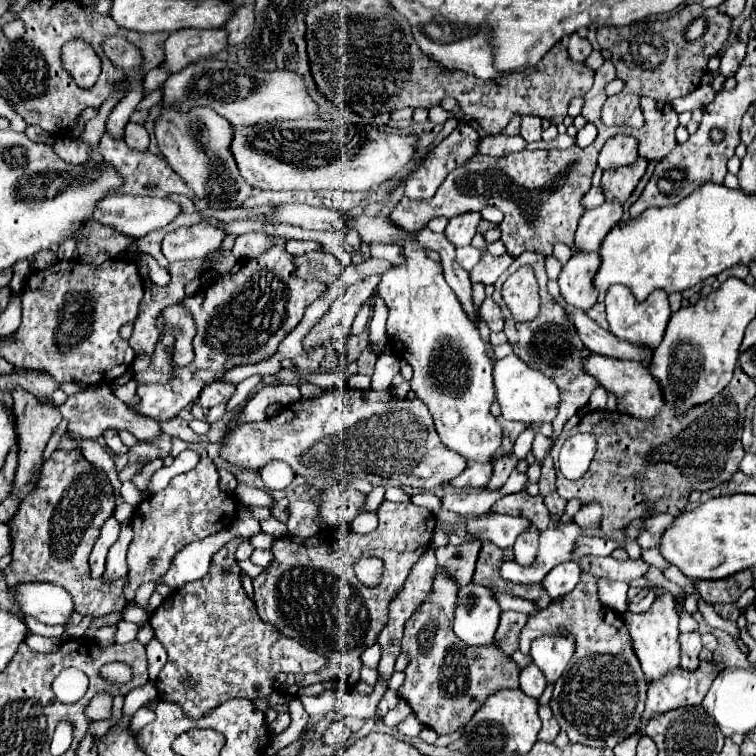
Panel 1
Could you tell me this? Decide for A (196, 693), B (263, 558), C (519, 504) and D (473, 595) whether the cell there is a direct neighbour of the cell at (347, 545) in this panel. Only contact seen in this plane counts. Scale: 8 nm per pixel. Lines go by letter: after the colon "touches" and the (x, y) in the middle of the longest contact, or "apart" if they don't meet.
A: touches (293, 639)
B: touches (271, 560)
C: apart
D: apart

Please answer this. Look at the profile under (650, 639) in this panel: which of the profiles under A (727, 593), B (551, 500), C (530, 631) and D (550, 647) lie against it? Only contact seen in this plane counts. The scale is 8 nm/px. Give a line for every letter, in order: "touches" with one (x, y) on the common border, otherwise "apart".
A: apart
B: apart
C: touches (637, 655)
D: apart

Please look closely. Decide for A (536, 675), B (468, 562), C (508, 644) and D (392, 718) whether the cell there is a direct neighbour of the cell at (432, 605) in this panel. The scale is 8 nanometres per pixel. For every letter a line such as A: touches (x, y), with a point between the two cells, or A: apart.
A: touches (518, 678)
B: touches (450, 575)
C: touches (502, 651)
D: touches (408, 703)

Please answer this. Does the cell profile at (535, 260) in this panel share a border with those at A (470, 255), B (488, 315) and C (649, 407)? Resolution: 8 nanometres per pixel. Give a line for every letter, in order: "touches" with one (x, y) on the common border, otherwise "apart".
A: apart
B: touches (501, 312)
C: touches (587, 370)

